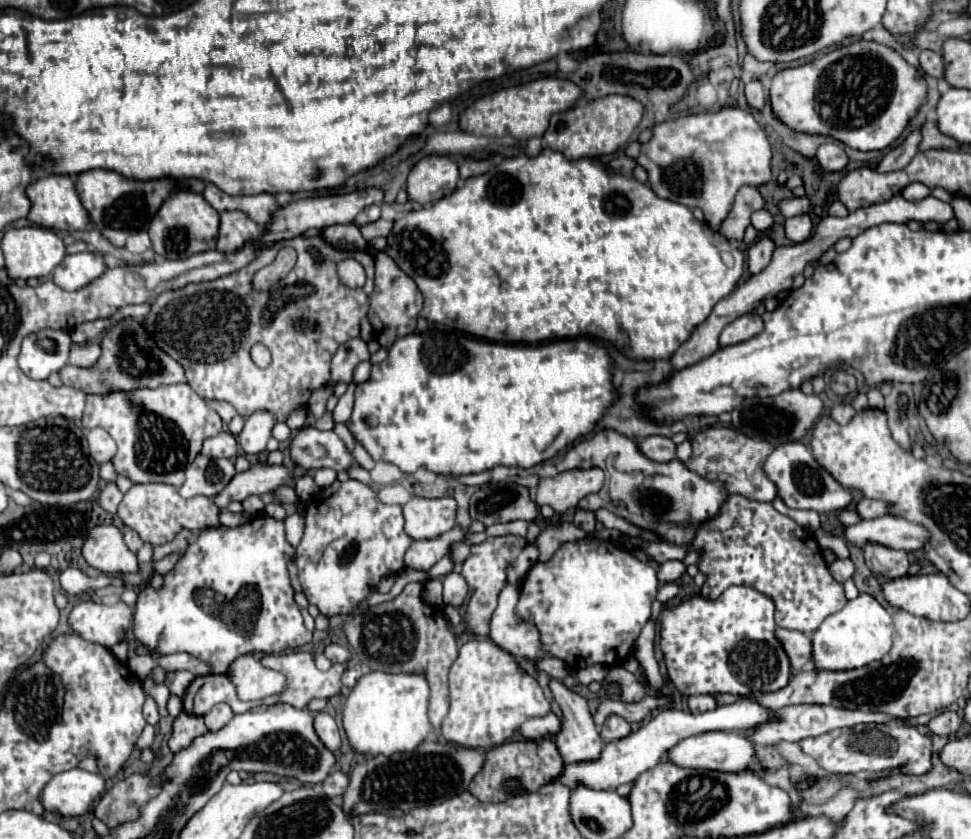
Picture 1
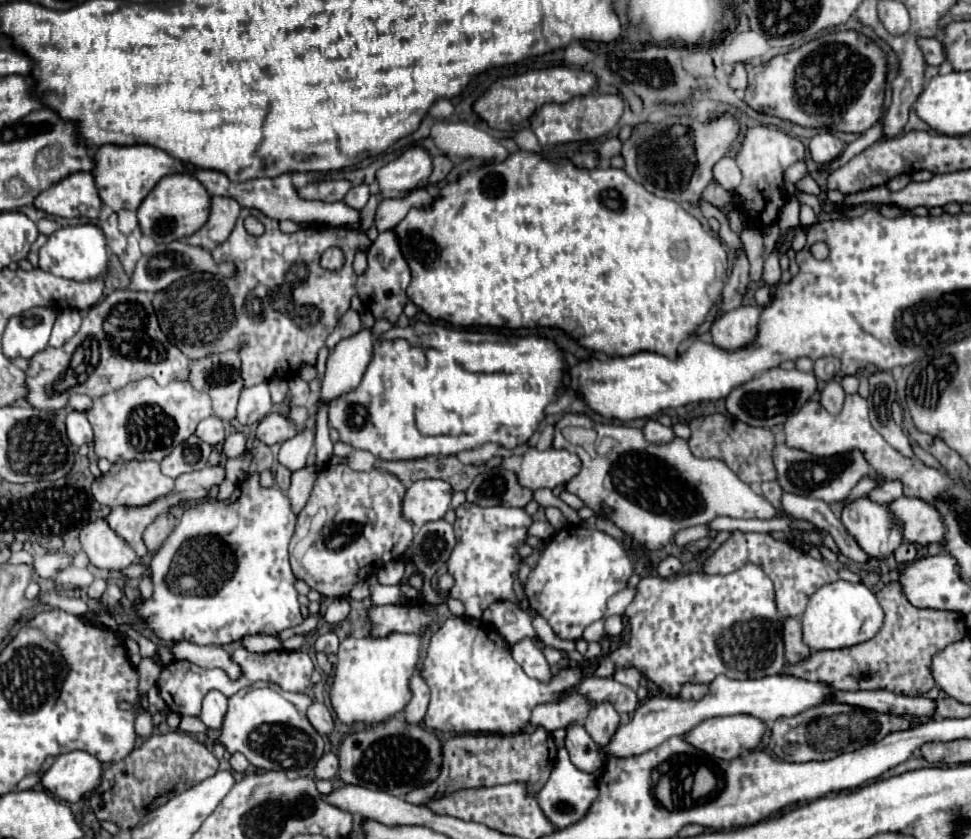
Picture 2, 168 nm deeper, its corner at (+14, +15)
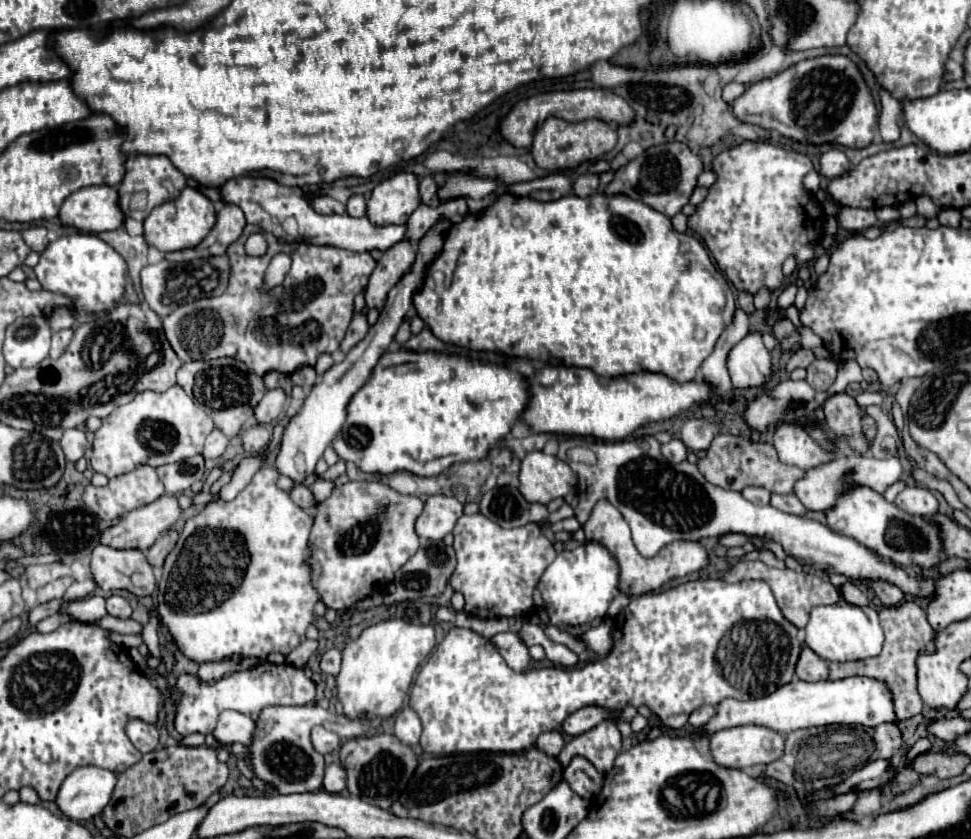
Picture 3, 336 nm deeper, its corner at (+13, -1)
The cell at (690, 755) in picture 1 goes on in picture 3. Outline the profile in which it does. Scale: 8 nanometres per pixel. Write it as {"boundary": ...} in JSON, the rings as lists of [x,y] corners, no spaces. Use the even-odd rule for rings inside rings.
{"boundary":[[[734,726],[710,736],[716,764],[724,768],[750,768],[770,764],[784,752],[784,736],[766,726]]]}

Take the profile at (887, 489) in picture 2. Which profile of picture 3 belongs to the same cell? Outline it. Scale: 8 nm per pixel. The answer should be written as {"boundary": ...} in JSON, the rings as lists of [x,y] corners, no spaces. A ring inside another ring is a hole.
{"boundary":[[[922,486],[906,488],[904,492],[900,492],[896,496],[894,504],[898,508],[902,508],[904,512],[920,514],[920,516],[926,516],[926,518],[930,518],[930,516],[934,516],[938,512],[936,496],[928,488],[922,488]]]}

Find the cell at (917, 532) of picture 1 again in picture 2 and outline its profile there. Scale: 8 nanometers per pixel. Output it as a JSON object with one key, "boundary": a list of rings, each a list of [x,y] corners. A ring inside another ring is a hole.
{"boundary":[[[901,496],[893,500],[889,508],[893,508],[893,516],[901,520],[901,532],[905,542],[923,546],[931,542],[941,542],[945,528],[939,518],[939,512],[931,504],[917,498]]]}

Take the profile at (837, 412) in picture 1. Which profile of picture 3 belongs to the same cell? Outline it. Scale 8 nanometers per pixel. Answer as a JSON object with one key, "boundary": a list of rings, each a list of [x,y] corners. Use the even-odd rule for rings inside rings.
{"boundary":[[[842,392],[830,396],[824,402],[824,416],[828,428],[854,452],[864,454],[870,450],[870,440],[862,430],[862,418],[866,416],[866,410],[858,406],[850,394]]]}

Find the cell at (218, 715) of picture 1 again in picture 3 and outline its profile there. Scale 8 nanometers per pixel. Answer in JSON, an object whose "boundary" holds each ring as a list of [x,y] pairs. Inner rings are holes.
{"boundary":[[[226,710],[226,712],[220,714],[220,720],[218,720],[216,730],[214,730],[214,736],[224,746],[234,744],[234,742],[250,746],[250,740],[254,738],[254,730],[256,730],[256,722],[250,716]]]}

